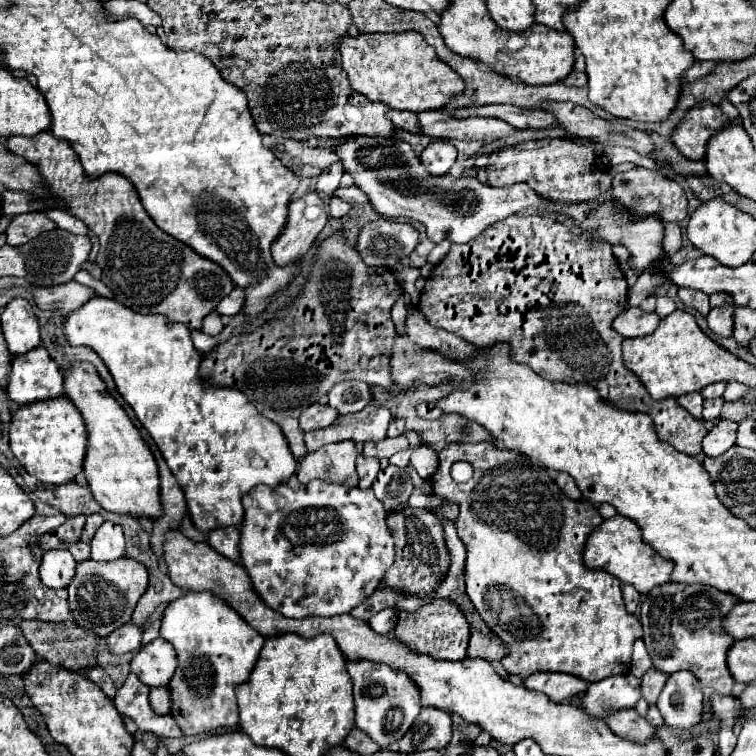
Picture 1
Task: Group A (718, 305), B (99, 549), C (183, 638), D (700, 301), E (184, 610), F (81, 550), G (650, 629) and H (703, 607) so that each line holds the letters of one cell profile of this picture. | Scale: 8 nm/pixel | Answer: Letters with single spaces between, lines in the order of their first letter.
A
B
C E
D
F
G H

